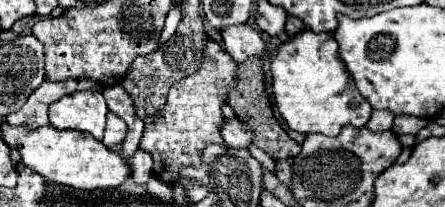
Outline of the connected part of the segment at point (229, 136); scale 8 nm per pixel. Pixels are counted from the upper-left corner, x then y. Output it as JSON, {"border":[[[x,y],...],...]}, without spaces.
{"border":[[[230,119],[222,127],[222,137],[224,137],[226,145],[232,145],[234,149],[242,149],[242,147],[250,147],[252,145],[254,133],[242,121]]]}

